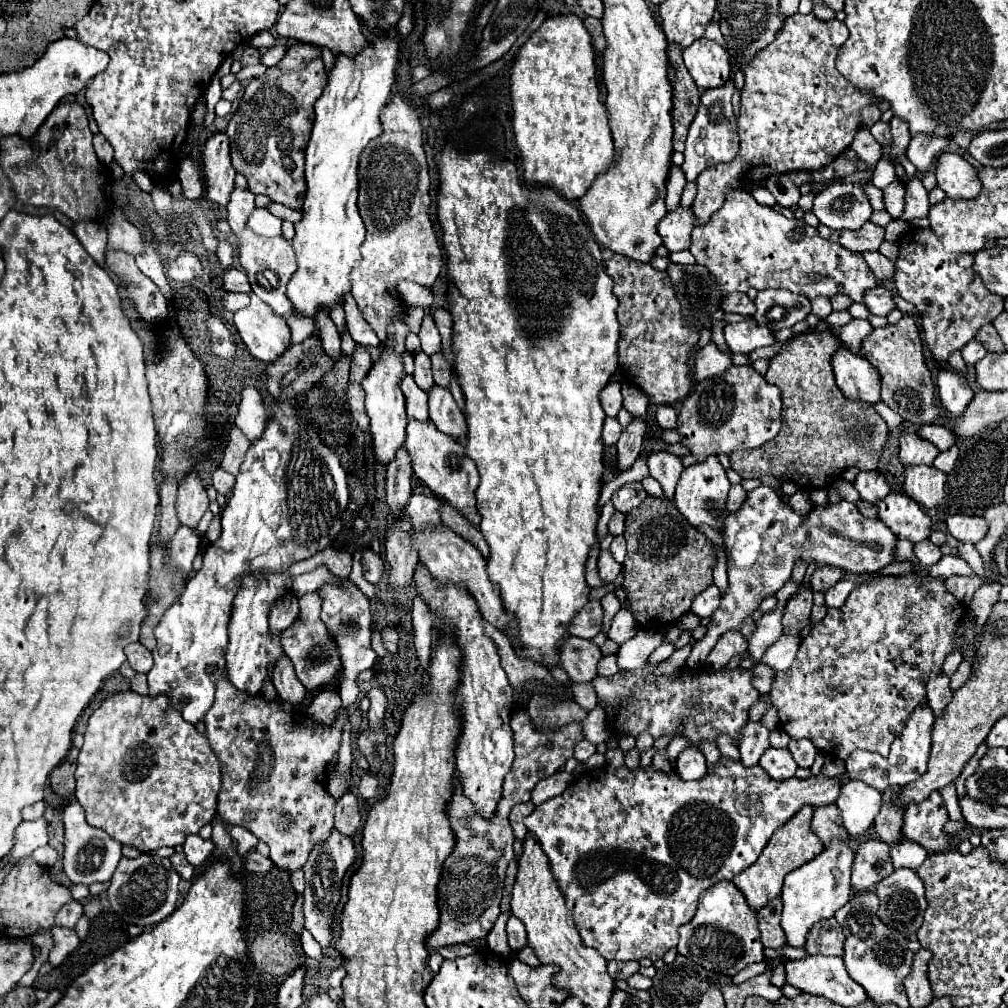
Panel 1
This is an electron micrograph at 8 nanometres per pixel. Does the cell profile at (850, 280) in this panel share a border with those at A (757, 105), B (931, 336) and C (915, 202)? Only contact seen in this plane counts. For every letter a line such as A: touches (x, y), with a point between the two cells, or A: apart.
A: touches (720, 207)
B: apart
C: apart

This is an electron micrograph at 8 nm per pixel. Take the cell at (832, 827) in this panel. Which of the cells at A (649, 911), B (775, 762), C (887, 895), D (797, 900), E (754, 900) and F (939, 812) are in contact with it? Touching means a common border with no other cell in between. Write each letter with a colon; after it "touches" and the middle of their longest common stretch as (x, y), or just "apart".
A: touches (824, 805)
B: apart
C: apart
D: touches (835, 838)
E: touches (812, 829)
F: apart

